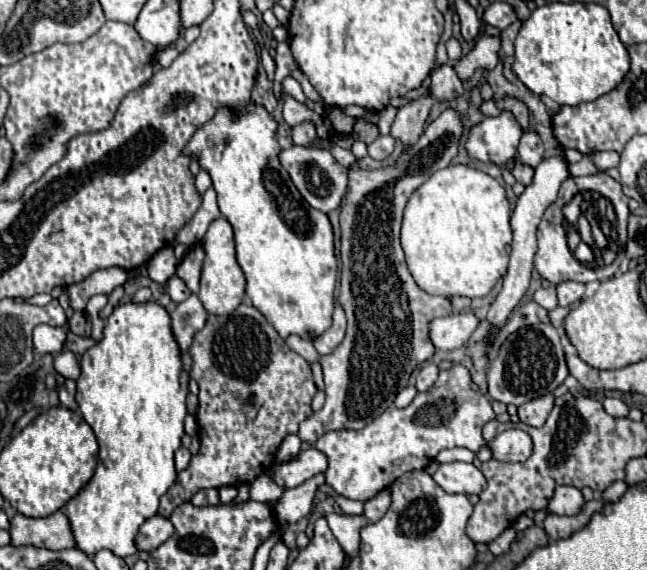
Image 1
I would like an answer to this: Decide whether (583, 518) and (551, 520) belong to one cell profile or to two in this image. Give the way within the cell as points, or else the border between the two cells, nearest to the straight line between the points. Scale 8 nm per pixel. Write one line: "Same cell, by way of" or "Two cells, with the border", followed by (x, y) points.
Same cell, by way of (567, 521)

